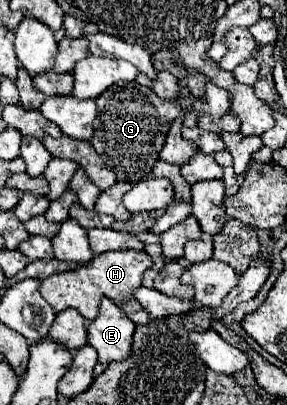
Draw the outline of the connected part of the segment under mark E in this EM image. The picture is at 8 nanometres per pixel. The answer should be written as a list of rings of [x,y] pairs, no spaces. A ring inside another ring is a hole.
[[[102,298],[98,316],[88,326],[88,344],[98,352],[100,364],[122,360],[132,350],[134,322],[112,300]]]

